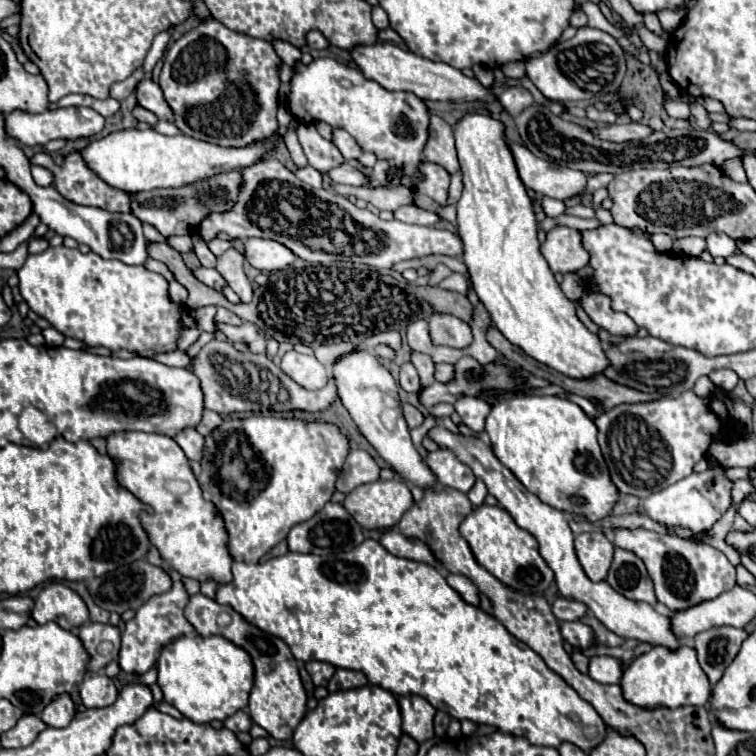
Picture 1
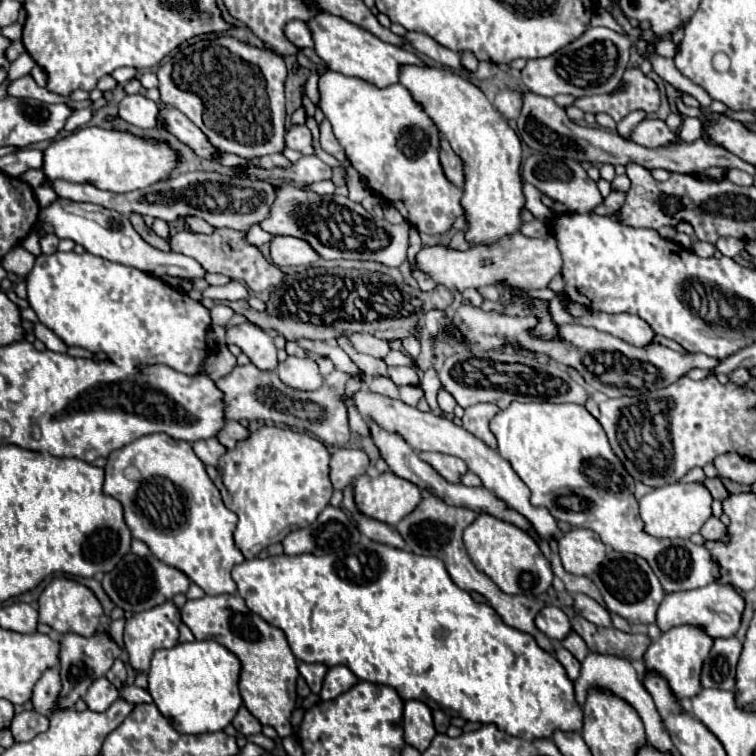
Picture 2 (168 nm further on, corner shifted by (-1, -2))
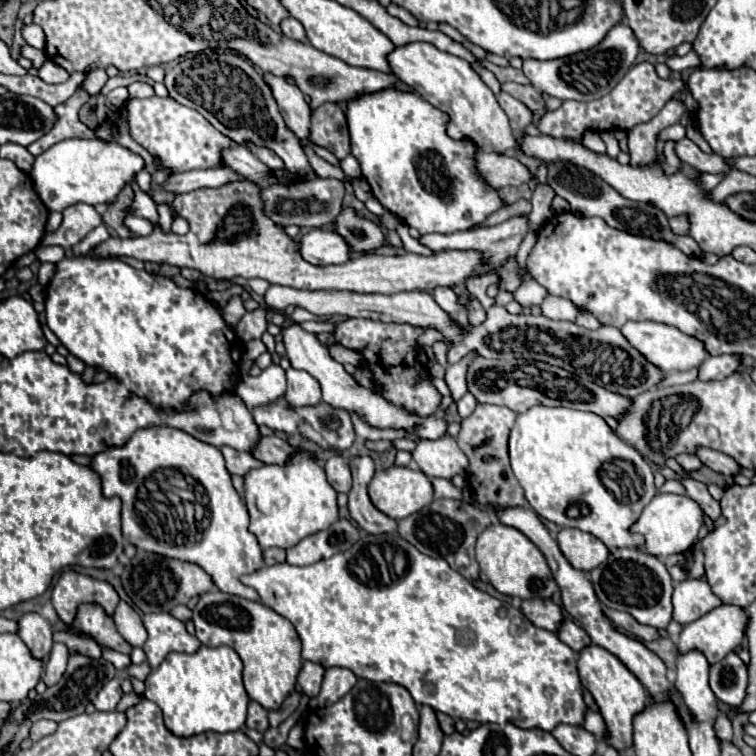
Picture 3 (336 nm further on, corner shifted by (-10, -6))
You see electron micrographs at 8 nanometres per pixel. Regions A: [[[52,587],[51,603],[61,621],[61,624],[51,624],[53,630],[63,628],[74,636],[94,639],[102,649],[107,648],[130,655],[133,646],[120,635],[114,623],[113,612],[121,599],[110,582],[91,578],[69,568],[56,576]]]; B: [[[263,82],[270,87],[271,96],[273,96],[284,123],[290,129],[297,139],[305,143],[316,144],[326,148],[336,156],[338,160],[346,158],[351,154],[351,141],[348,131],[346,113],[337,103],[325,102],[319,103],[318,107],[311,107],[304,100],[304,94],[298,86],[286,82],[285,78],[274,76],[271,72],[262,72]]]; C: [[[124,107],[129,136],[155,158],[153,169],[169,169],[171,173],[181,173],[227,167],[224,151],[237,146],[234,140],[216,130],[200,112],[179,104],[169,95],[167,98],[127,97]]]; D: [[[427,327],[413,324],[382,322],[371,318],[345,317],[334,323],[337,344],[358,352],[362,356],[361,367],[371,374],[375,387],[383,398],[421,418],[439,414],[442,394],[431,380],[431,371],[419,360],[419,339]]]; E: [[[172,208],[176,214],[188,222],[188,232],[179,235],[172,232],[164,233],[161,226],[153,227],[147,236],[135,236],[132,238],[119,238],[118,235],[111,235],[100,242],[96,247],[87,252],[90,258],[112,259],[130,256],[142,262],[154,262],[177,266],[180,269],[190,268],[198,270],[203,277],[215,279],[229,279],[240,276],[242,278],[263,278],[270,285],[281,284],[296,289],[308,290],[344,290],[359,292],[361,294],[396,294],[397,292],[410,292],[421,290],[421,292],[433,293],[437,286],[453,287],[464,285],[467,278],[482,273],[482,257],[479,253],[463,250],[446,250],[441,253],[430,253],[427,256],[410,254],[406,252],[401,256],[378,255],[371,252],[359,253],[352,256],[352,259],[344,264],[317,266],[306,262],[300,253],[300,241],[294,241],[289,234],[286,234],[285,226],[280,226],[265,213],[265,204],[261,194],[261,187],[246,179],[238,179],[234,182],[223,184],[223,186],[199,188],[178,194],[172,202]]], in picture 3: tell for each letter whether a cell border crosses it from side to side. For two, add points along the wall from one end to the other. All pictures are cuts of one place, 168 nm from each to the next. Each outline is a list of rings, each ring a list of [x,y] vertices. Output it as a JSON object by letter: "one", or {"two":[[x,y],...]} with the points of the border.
{"A":{"two":[[112,615],[107,613],[97,602],[81,602],[77,606],[70,623],[61,623]]},"B":{"two":[[312,108],[309,116],[309,133],[306,136],[309,142]]},"C":"one","D":"one","E":"one"}

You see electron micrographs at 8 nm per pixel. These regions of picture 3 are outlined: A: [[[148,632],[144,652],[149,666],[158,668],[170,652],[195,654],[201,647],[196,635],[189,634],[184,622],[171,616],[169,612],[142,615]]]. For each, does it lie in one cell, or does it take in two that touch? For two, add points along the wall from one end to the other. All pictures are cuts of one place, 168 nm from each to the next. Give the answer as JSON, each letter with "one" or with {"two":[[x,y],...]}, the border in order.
{"A":"one"}

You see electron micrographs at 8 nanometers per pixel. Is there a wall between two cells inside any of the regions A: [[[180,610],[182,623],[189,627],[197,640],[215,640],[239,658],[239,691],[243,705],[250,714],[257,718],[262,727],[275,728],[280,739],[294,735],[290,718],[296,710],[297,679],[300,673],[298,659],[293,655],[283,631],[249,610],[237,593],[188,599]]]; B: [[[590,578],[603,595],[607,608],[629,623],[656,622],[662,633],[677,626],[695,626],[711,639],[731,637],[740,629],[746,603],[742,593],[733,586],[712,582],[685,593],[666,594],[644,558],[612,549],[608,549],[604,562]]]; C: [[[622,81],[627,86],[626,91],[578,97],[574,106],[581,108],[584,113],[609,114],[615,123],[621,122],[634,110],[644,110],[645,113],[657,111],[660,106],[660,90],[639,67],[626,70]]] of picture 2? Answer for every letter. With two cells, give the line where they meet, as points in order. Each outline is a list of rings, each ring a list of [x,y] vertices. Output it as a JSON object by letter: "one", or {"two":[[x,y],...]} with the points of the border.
{"A":"one","B":{"two":[[666,594],[656,610],[656,621]]},"C":"one"}

